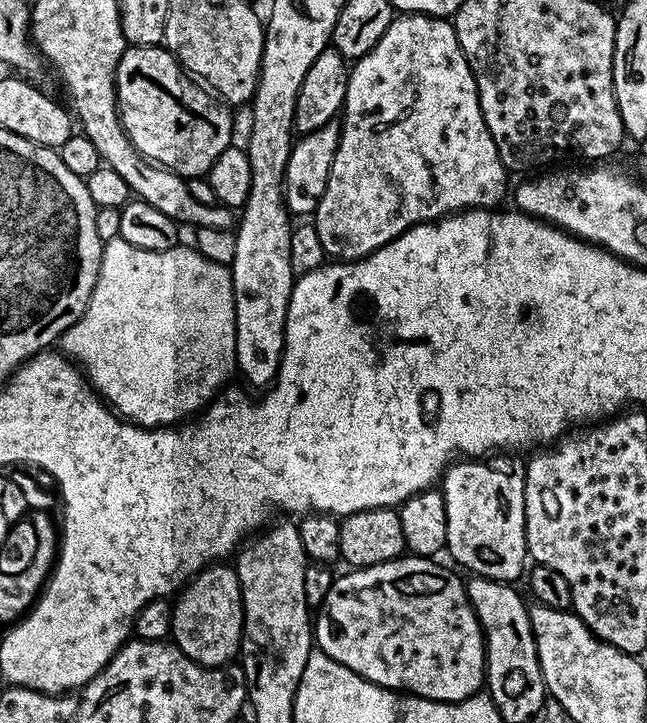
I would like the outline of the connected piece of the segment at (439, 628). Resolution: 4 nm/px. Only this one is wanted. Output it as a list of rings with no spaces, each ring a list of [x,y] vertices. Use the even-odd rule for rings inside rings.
[[[405,554],[399,560],[382,562],[378,566],[370,566],[369,568],[354,568],[345,571],[345,576],[337,575],[326,594],[324,603],[320,605],[314,616],[315,647],[330,658],[334,658],[334,662],[342,662],[342,666],[354,670],[354,674],[358,674],[383,688],[390,688],[394,692],[411,693],[413,696],[421,696],[427,700],[446,700],[449,702],[465,700],[468,696],[477,695],[485,687],[484,635],[481,632],[479,620],[475,616],[475,610],[468,600],[465,581],[463,579],[460,581],[450,569],[443,568],[442,565],[436,563],[440,562],[427,556]]]

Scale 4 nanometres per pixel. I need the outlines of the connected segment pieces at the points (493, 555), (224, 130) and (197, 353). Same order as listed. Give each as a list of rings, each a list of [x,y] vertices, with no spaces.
[[[494,454],[487,460],[460,460],[452,465],[444,473],[442,477],[442,491],[444,493],[444,501],[446,502],[446,522],[447,522],[447,542],[446,550],[451,556],[464,568],[470,570],[469,573],[477,577],[489,578],[499,582],[514,582],[520,574],[525,571],[524,564],[528,562],[528,543],[525,538],[525,463],[512,457],[512,454]]]
[[[164,46],[125,47],[116,71],[116,109],[120,112],[120,121],[132,145],[153,164],[185,178],[203,177],[214,166],[218,154],[233,143],[229,109],[185,72],[180,61]]]
[[[119,238],[107,241],[100,259],[100,273],[90,294],[90,302],[86,306],[84,316],[78,318],[78,322],[70,326],[70,330],[66,330],[58,341],[59,351],[83,369],[92,387],[123,419],[146,428],[176,426],[207,408],[221,389],[229,383],[228,375],[236,368],[236,303],[232,293],[232,273],[225,265],[206,259],[201,252],[196,251],[195,247],[184,247],[177,246],[170,250],[155,252],[135,248],[130,246],[130,242]]]

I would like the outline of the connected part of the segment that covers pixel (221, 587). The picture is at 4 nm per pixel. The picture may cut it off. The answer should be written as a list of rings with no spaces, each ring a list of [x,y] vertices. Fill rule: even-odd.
[[[216,562],[204,568],[184,585],[172,604],[171,639],[190,659],[206,668],[221,667],[240,651],[244,607],[235,567],[226,565]]]

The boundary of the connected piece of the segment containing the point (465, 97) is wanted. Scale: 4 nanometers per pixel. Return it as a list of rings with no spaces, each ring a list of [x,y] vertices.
[[[419,14],[397,15],[386,30],[386,34],[378,38],[374,50],[370,50],[351,65],[339,126],[340,141],[338,150],[334,154],[334,166],[330,166],[326,194],[322,194],[322,202],[318,202],[314,213],[314,223],[318,230],[318,238],[324,247],[324,255],[333,261],[360,260],[364,256],[369,256],[374,250],[386,246],[386,242],[401,236],[406,229],[416,224],[425,224],[427,220],[438,220],[442,216],[450,216],[453,212],[462,212],[469,208],[495,209],[499,205],[496,203],[504,196],[506,169],[500,161],[498,146],[494,146],[494,138],[490,138],[490,130],[482,118],[482,106],[478,102],[474,74],[466,62],[466,54],[458,42],[456,26],[451,19]]]

